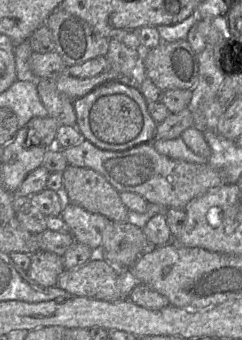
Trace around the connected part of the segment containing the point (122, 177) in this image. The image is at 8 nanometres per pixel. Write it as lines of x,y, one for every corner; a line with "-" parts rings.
87,140
62,150
68,166
88,168
101,174
119,193
135,193
149,204
165,209
185,209
193,199
225,184
224,173
207,164
172,159
158,153
152,143
139,144
124,151
106,151

